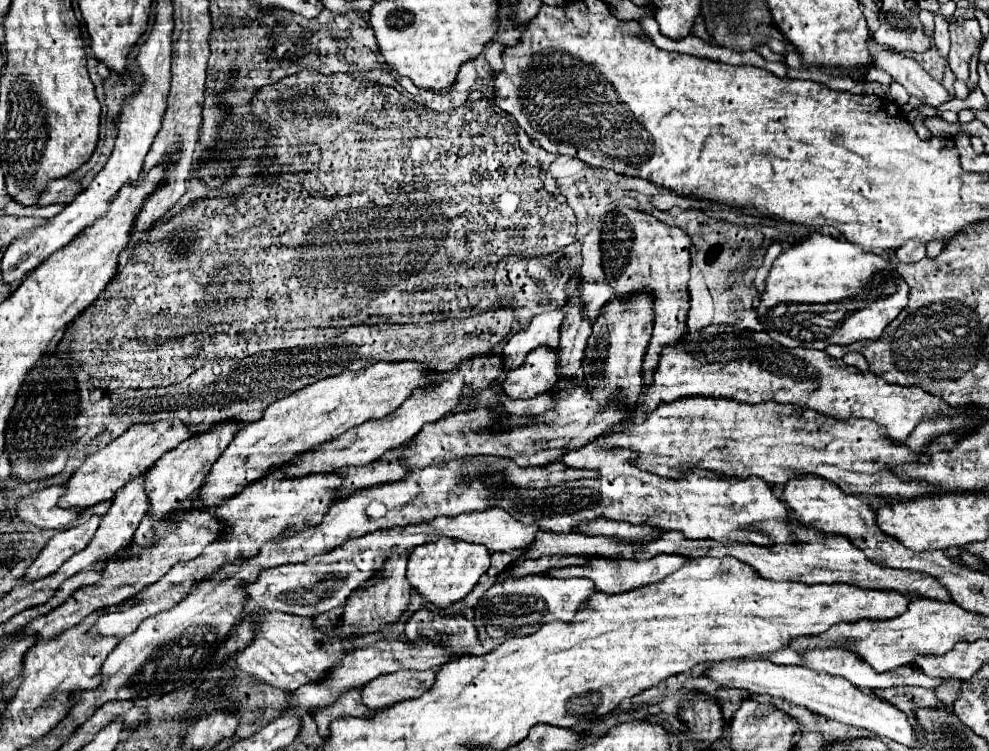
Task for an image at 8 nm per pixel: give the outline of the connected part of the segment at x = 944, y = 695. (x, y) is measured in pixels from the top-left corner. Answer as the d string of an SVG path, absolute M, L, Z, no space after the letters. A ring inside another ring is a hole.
M943 679L943 683L939 687L933 689L937 699L943 703L943 707L951 707L955 703L955 699L959 697L961 691L961 681L957 679Z

